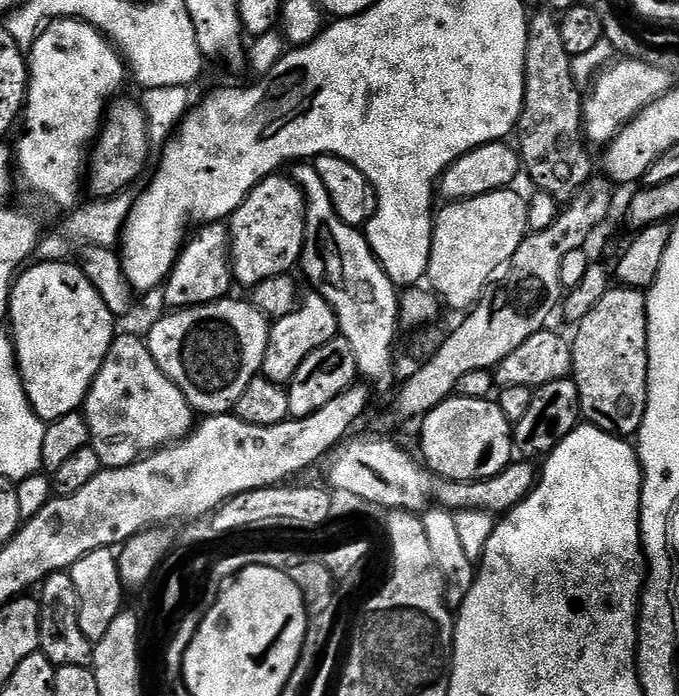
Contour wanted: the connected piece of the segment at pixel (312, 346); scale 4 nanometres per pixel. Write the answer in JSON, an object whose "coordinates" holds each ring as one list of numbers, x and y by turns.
{"coordinates":[[309,291,308,297,301,299,296,308,286,318,275,321,268,330,268,345,264,355,262,375,275,384,289,385,294,374,298,374,298,366,318,350,318,346,326,346,326,342,337,339,340,327,334,310,322,298,319,292]]}

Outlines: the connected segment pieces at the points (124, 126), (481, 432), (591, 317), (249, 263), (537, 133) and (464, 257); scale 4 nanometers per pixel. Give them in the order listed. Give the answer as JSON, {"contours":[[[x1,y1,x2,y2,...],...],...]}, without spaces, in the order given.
{"contours":[[[113,99,109,103,94,141,94,147,91,149,90,159,86,164,86,188,87,191,89,188,93,192,91,195,96,198,127,193,132,188,131,184,143,172,148,158,148,148,150,149,148,120,135,99,120,99]],[[453,395,442,401,434,410,423,417,420,428,420,452,424,455,423,463,435,475,443,476,445,480,485,480,497,476,507,465,513,463,514,449,512,447,513,425,502,414,499,403,491,399,475,400,465,396]],[[623,286,609,287,608,293,586,314,586,318,575,329,576,337,571,337,572,346,572,370,571,379,576,381,578,386,578,398,580,399,580,414,587,423,595,428,600,428,603,432,609,432,612,436,621,438,632,438,640,431,640,423,644,417,644,411,648,405,648,302,645,293,639,288,625,288]],[[291,175,265,176,227,221,232,278,250,290,266,278,291,273,299,265,304,245,304,195]],[[551,11,532,12,528,18,528,33,526,34,526,66,524,67,524,101,522,114,516,123,514,133,518,145,520,162,523,171,528,172,530,179,536,183,539,191,550,194,555,200,567,202,593,179,592,160,584,149,585,137,582,135,582,88,572,77,574,67,573,57,566,54,566,46,562,46,560,21]],[[500,188,497,192,482,194,469,200,454,200,445,203,443,205,445,208,435,213,426,280,427,283,432,283,431,291,443,303,445,300,452,308,468,310,483,296,485,288,488,287,493,277,508,265,510,258,514,258,514,250,518,250,525,236,529,235,526,222,527,205,527,199,523,195,520,197,516,190]]]}

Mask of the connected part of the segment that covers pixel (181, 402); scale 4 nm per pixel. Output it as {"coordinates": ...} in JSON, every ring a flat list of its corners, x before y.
{"coordinates":[[117,335,110,350,90,386,82,409,84,420,88,424,90,446,98,454,104,468,121,468,133,464,141,456,166,448,169,444,183,440,194,427,194,413,182,390,154,362,147,343,136,336]]}

